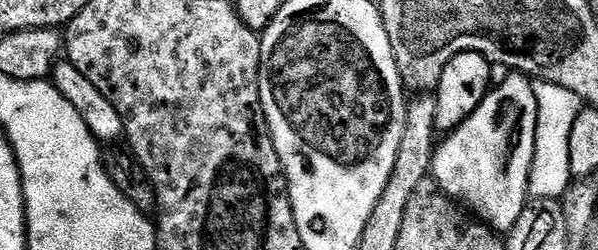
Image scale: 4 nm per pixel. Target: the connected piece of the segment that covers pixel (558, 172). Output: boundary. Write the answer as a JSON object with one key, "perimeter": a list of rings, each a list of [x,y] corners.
{"perimeter":[[[539,79],[533,83],[536,102],[535,158],[528,179],[528,191],[538,200],[561,199],[571,187],[573,172],[569,162],[570,134],[582,109],[582,101],[568,89]]]}

